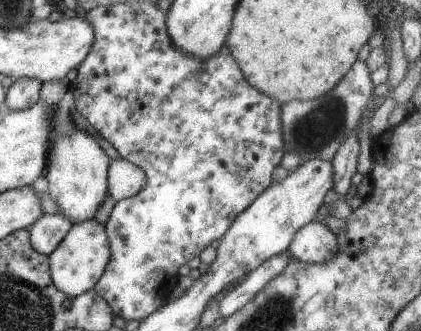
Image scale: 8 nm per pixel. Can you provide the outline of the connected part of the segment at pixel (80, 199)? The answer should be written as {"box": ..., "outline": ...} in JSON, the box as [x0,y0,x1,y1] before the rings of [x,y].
{"box":[44,108,108,224],"outline":[[[54,108],[52,116],[52,144],[49,145],[44,177],[48,181],[48,195],[64,218],[71,224],[92,220],[104,200],[107,190],[108,158],[93,138],[75,125],[66,111]]]}

